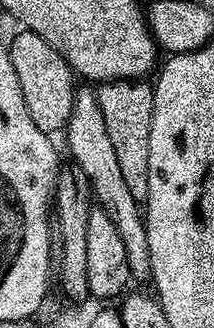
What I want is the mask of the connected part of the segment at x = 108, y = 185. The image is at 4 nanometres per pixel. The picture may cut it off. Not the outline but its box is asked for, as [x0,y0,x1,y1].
[65,83,151,278]

